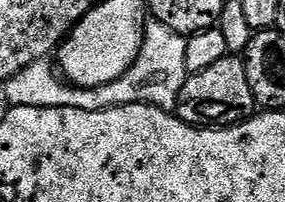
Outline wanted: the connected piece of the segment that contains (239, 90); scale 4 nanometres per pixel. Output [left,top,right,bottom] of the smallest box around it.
[175,55,259,129]

